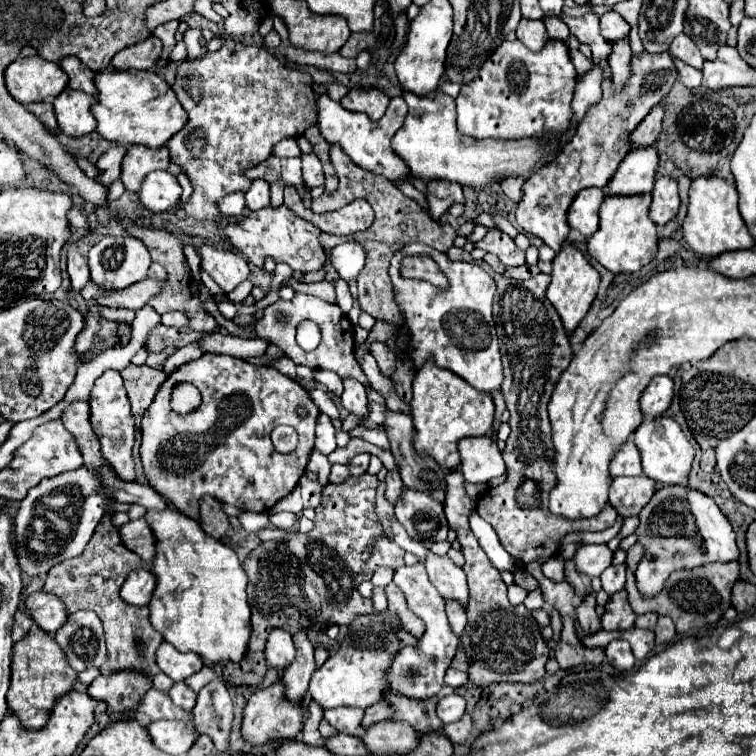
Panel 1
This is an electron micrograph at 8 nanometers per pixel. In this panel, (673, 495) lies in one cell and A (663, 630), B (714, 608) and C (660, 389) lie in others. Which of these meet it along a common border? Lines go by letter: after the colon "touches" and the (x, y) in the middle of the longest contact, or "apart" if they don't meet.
A: apart
B: touches (669, 575)
C: apart

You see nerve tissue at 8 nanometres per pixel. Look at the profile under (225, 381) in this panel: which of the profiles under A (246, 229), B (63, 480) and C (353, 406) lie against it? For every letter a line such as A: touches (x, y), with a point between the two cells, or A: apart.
A: apart
B: touches (159, 494)
C: apart

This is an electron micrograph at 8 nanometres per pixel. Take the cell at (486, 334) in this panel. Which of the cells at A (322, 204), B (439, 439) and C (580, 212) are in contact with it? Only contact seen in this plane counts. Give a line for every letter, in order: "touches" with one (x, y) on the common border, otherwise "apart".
A: touches (390, 276)
B: touches (453, 372)
C: apart

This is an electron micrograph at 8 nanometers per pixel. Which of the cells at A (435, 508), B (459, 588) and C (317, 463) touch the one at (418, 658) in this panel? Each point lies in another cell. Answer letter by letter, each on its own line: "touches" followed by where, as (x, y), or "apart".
A: touches (408, 534)
B: touches (429, 579)
C: apart

